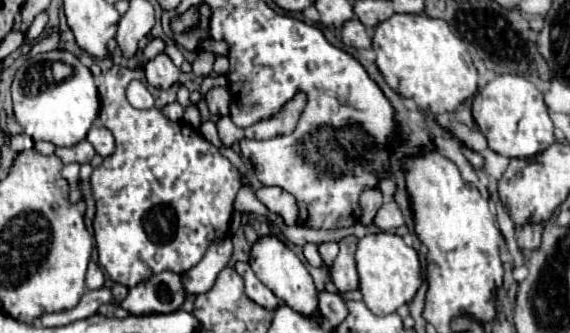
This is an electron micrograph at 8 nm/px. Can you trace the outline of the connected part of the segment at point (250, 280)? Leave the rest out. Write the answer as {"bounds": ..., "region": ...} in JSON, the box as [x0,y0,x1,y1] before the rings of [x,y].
{"bounds":[235,263,279,311],"region":[[[235,263],[235,269],[243,277],[243,281],[245,281],[245,293],[247,293],[249,299],[253,299],[257,305],[261,305],[261,307],[265,307],[269,311],[279,305],[279,299],[273,295],[273,291],[267,285],[263,285],[255,277],[255,273],[249,267],[249,263]]]}

